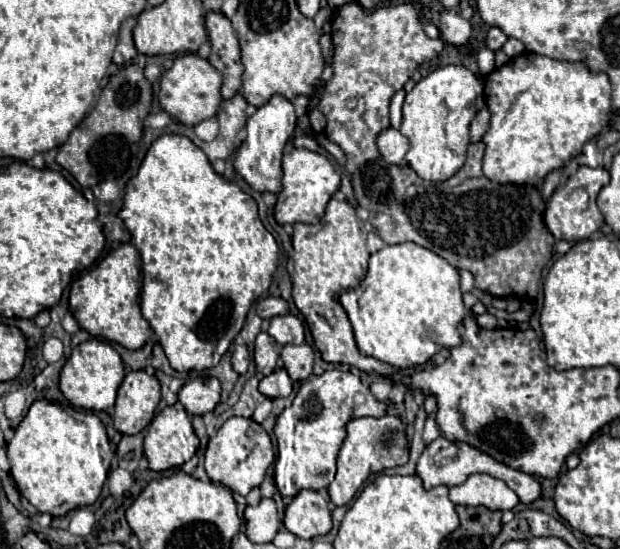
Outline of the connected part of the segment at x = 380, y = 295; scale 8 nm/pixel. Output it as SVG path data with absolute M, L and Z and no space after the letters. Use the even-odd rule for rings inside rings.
M386 245L370 255L368 273L358 289L340 295L362 355L396 369L426 363L438 349L460 345L458 323L466 317L458 271L440 255L416 245Z

